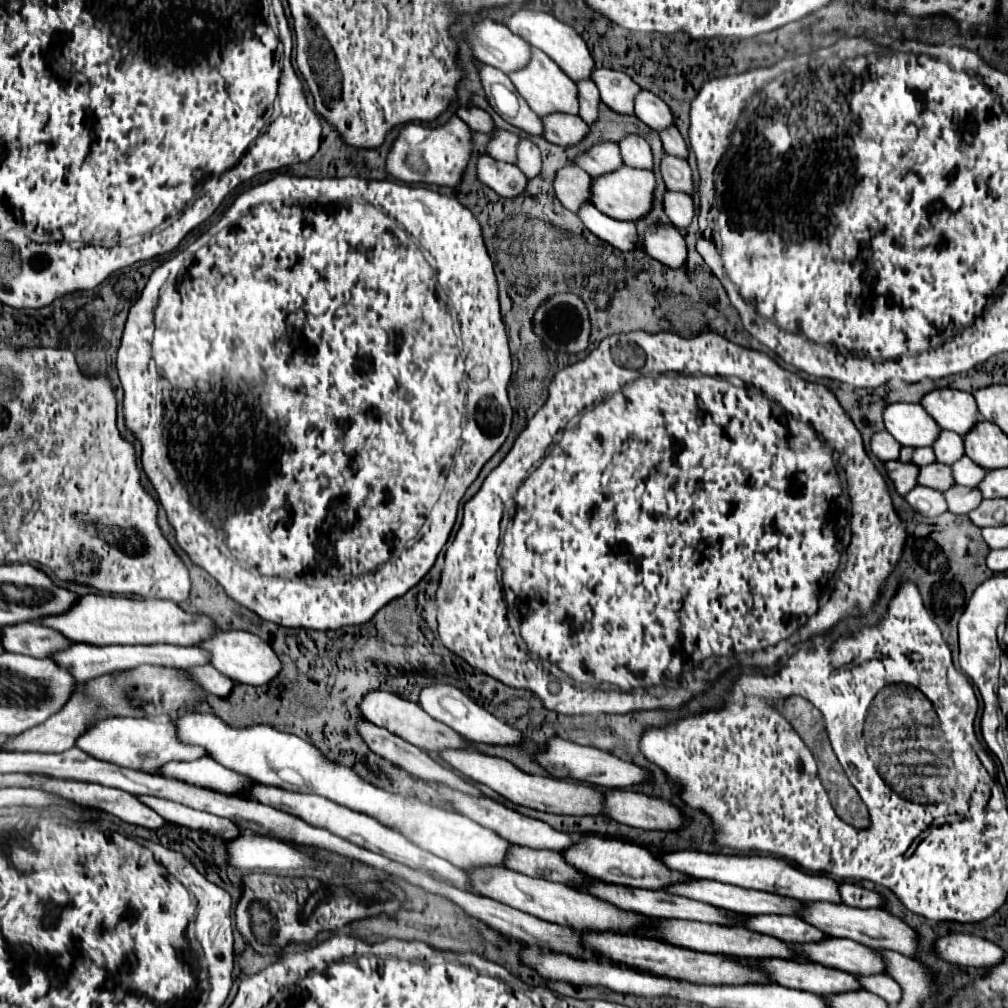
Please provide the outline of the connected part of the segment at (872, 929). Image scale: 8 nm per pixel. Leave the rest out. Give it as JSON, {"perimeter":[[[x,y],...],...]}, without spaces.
{"perimeter":[[[816,901],[816,903],[808,903],[800,917],[814,925],[816,929],[834,935],[834,937],[846,937],[852,941],[858,941],[866,947],[872,949],[890,949],[890,951],[898,951],[906,957],[916,957],[918,947],[920,947],[920,939],[918,933],[900,917],[892,915],[888,909],[858,909],[858,907],[848,907],[844,903],[836,905],[836,903],[828,903],[828,901]]]}

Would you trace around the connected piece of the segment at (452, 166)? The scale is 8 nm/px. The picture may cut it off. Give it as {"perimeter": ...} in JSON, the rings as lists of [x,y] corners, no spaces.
{"perimeter":[[[452,117],[442,127],[424,127],[418,123],[410,123],[400,131],[396,143],[392,145],[386,169],[390,175],[406,183],[456,187],[464,177],[470,155],[472,155],[472,131],[462,119]]]}

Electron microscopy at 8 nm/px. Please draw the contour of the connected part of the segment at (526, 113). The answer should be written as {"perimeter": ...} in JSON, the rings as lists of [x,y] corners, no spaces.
{"perimeter":[[[522,97],[518,99],[520,99],[520,111],[516,119],[510,119],[510,117],[504,117],[504,119],[532,137],[542,137],[542,119],[528,107],[528,103],[522,103]]]}

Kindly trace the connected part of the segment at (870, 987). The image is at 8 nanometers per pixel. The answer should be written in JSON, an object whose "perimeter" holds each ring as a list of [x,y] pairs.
{"perimeter":[[[870,975],[870,977],[858,977],[858,979],[866,991],[880,995],[882,999],[886,999],[888,1005],[894,1007],[900,1003],[902,989],[890,975]]]}

